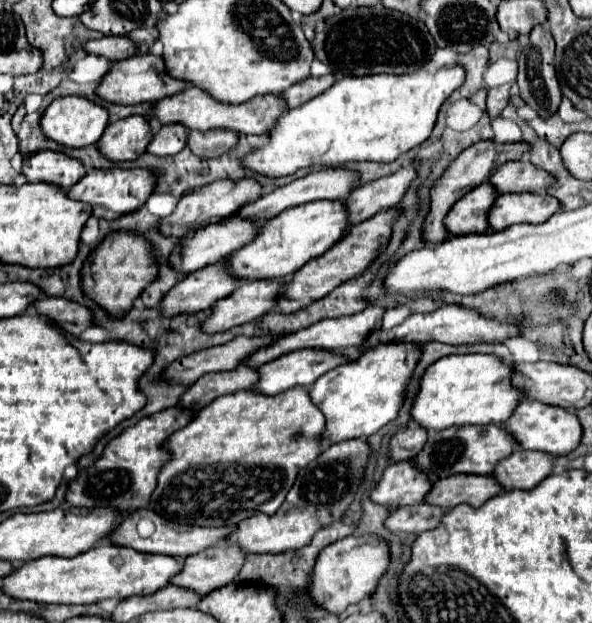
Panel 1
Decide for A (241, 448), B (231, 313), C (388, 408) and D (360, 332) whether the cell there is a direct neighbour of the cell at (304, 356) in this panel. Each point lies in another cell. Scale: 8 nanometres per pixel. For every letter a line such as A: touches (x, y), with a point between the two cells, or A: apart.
A: touches (279, 392)
B: apart
C: touches (326, 372)
D: touches (298, 349)

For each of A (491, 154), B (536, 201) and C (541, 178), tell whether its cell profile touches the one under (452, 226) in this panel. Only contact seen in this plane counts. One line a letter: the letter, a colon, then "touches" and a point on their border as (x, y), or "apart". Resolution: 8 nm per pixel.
A: touches (454, 203)
B: touches (489, 210)
C: touches (491, 187)

